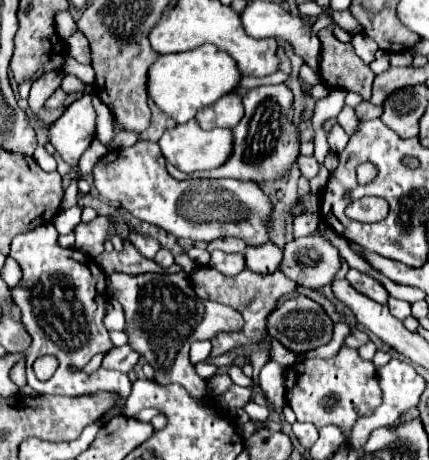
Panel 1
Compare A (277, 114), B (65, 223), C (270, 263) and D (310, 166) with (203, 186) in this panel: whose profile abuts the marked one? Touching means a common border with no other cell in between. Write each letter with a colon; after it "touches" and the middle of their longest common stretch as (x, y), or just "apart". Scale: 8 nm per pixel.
A: touches (182, 179)
B: apart
C: touches (258, 246)
D: apart

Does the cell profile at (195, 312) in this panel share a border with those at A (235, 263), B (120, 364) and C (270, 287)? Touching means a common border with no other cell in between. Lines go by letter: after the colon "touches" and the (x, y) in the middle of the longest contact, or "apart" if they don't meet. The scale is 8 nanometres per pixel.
A: apart
B: touches (134, 349)
C: touches (218, 303)

